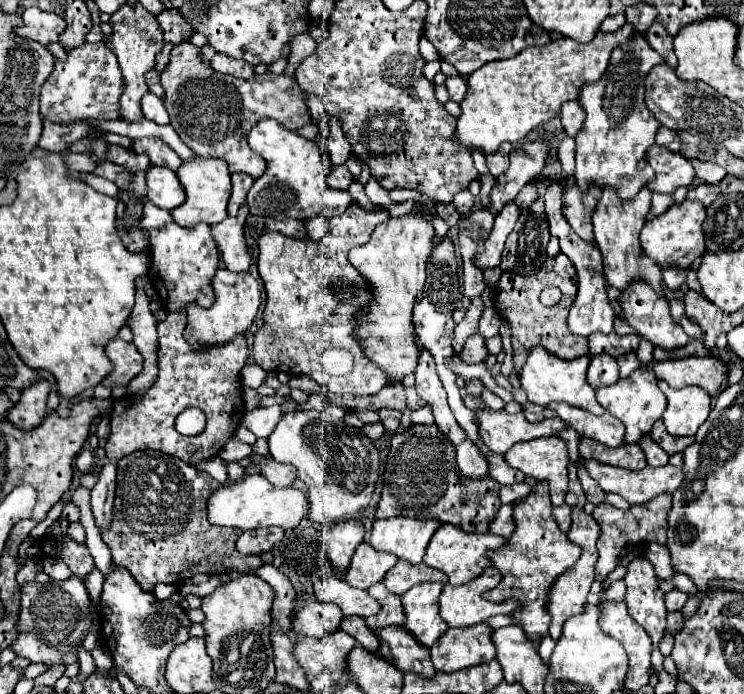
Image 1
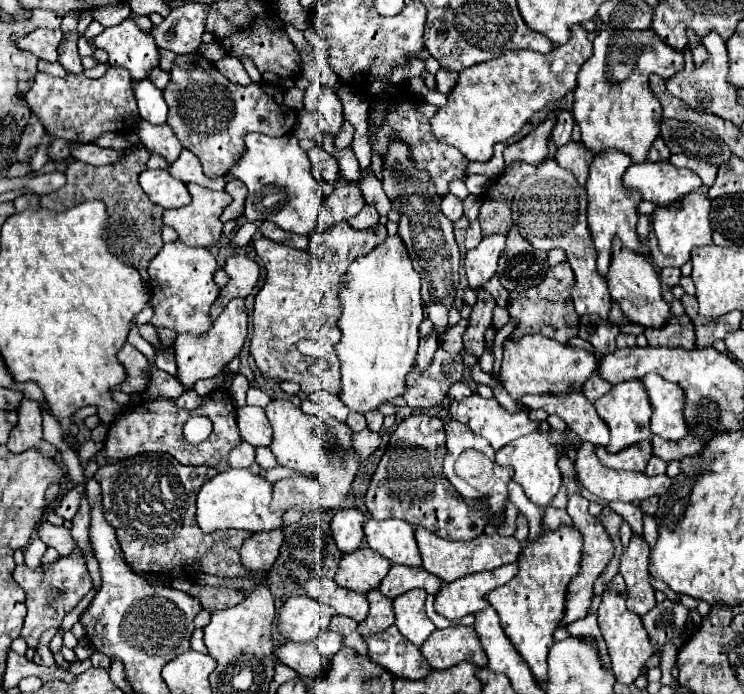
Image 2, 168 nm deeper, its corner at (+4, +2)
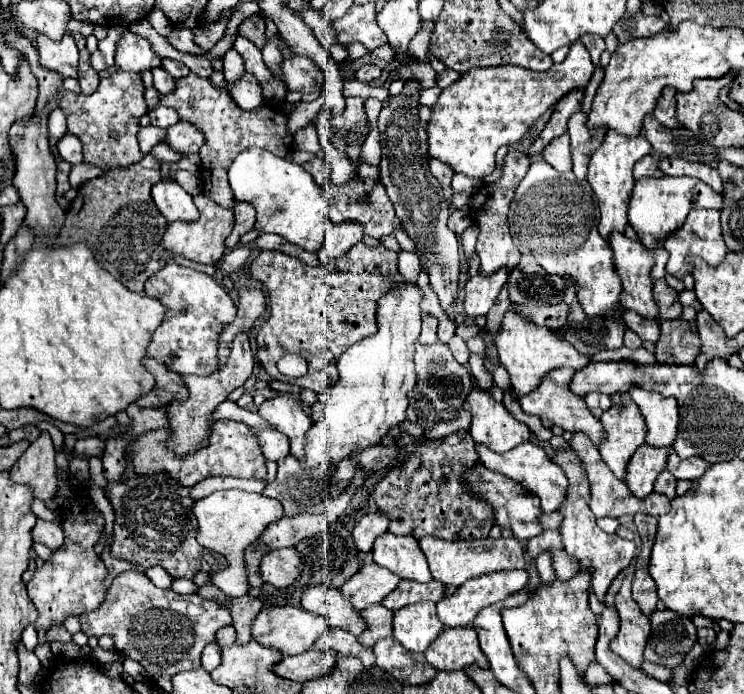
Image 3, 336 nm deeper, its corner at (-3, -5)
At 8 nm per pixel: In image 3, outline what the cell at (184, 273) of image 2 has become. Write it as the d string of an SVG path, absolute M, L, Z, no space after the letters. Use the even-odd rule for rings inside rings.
M175 262L165 264L147 280L145 294L167 306L163 324L153 334L149 356L167 364L169 368L175 368L179 374L209 376L215 372L219 332L231 324L231 318L235 318L237 312L231 296L211 276L179 266Z

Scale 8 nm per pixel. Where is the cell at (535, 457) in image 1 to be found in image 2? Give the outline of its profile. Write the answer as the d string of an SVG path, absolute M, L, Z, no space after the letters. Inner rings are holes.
M536 431L532 435L526 435L526 437L520 437L520 439L508 443L500 451L496 451L496 463L514 469L512 479L522 485L522 489L526 491L528 499L534 505L544 507L556 497L560 481L562 481L562 475L560 475L560 469L558 469L558 447L552 445L550 439L544 433Z

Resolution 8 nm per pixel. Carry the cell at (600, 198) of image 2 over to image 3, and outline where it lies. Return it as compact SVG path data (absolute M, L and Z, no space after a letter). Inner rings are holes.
M607 132L603 144L591 156L587 182L591 184L593 192L597 194L597 202L599 202L599 210L601 210L599 234L603 234L603 238L607 238L613 230L619 230L619 232L625 230L625 226L627 226L627 204L631 200L631 190L635 186L633 166L637 160L641 160L647 154L651 154L651 144L643 134L619 136L617 132Z

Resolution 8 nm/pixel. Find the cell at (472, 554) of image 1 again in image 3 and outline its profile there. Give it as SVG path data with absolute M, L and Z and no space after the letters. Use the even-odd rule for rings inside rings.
M425 536L419 540L419 548L427 558L431 576L447 586L461 586L465 580L489 572L525 568L525 552L517 538L481 538L481 540L449 542L439 540L435 536Z

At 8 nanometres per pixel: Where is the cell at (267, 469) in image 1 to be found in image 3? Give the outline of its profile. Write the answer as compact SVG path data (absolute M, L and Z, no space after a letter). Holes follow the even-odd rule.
M297 514L295 518L281 518L279 522L271 524L263 536L257 542L263 542L267 546L267 552L297 546L299 542L323 532L327 526L323 522L321 514Z

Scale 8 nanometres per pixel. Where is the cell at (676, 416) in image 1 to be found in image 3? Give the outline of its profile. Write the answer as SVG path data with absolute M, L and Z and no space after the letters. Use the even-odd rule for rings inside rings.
M631 388L629 396L639 406L645 418L645 424L647 424L645 442L659 448L671 446L677 434L677 424L679 424L677 400L661 396L659 392L653 392L653 390L643 390L643 388Z

